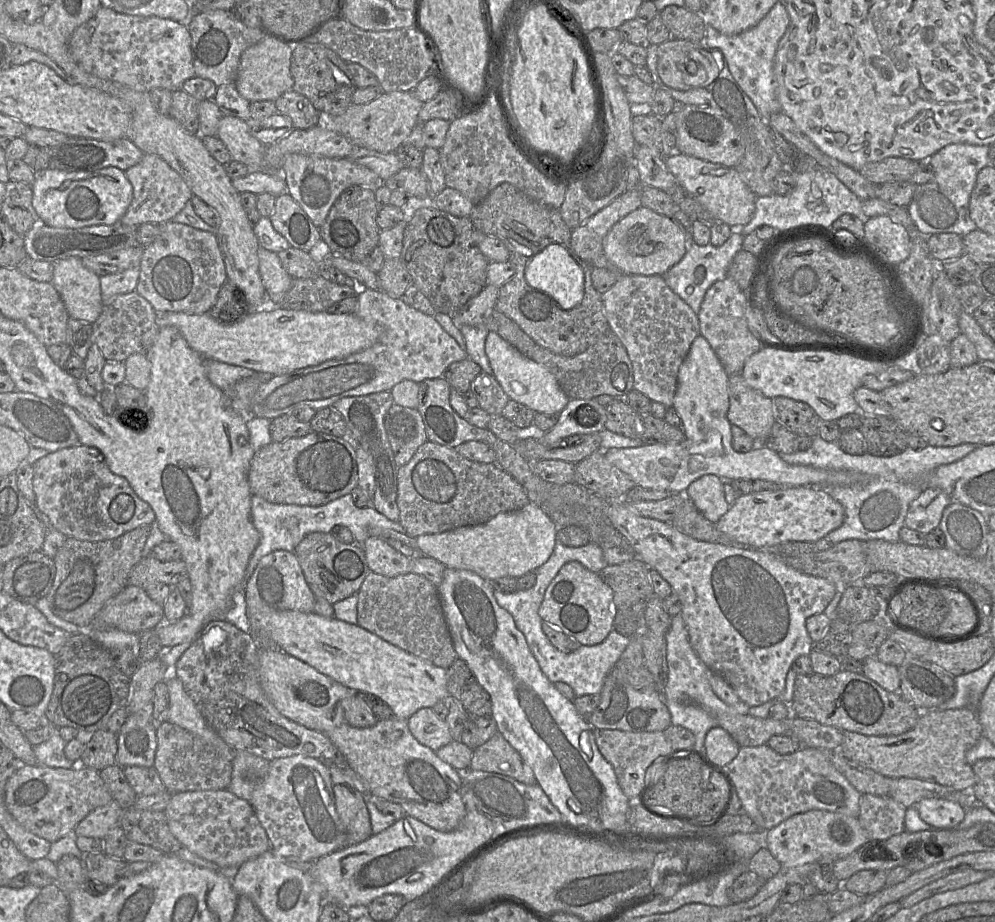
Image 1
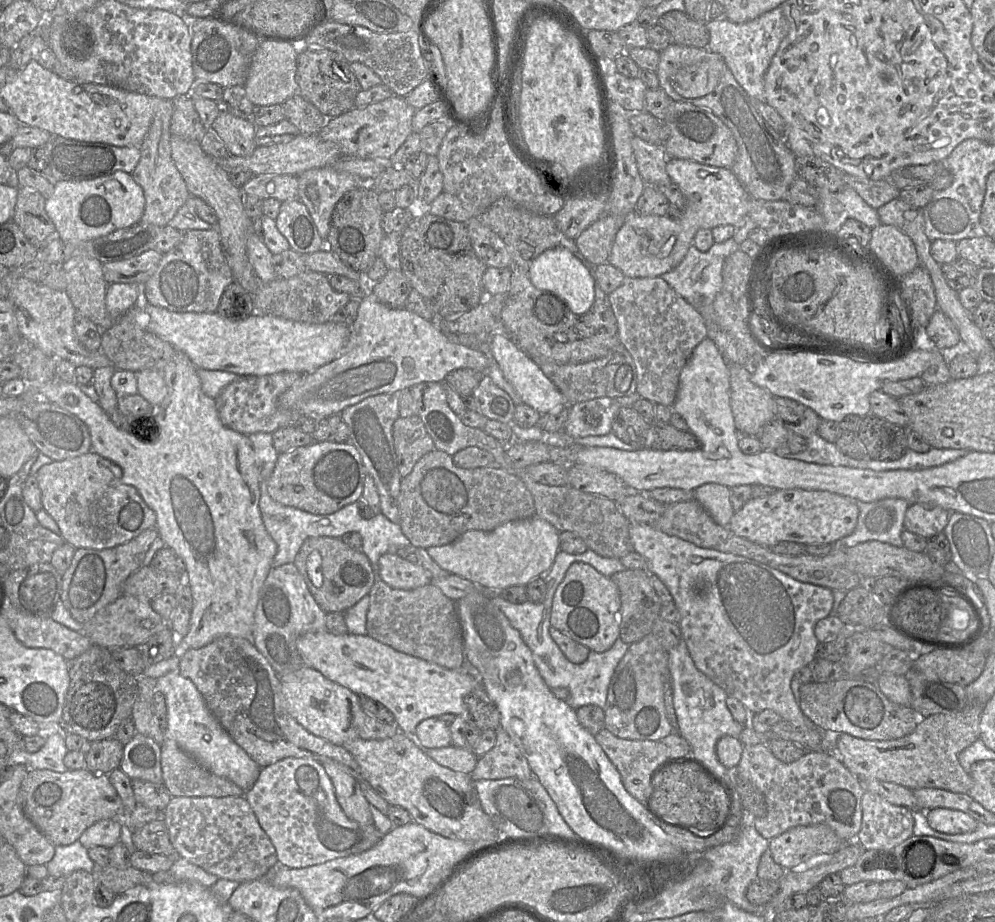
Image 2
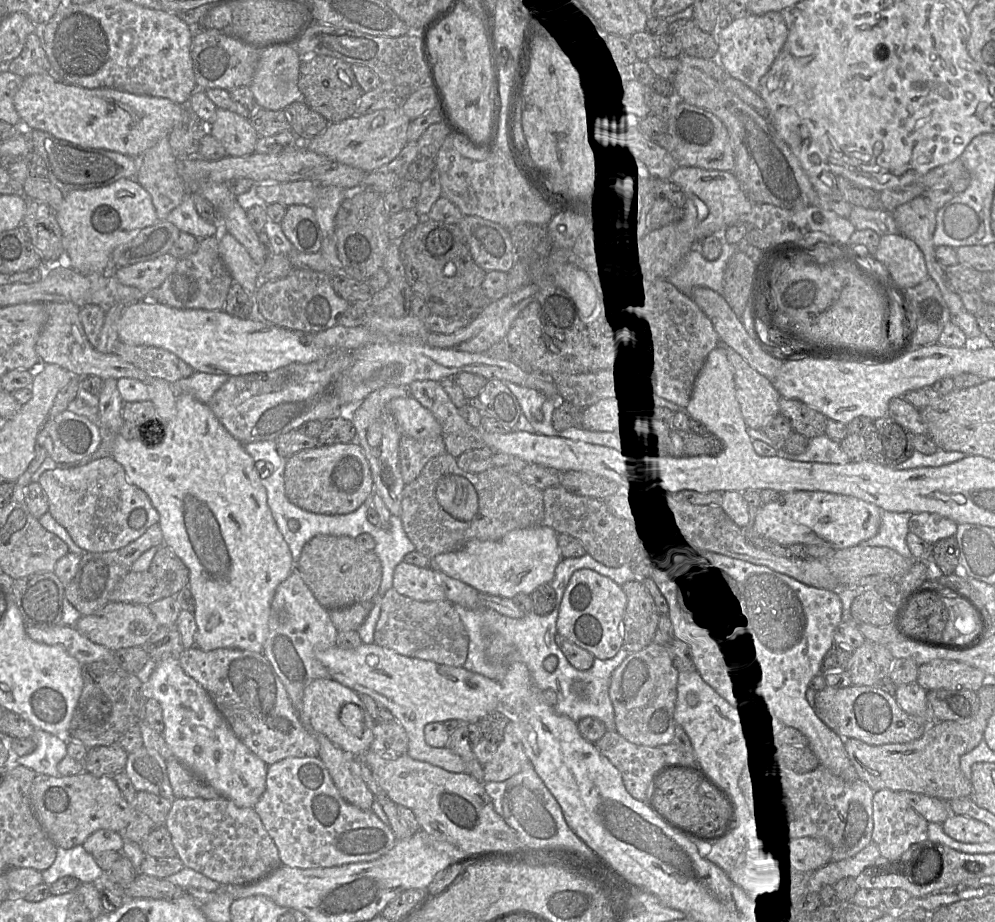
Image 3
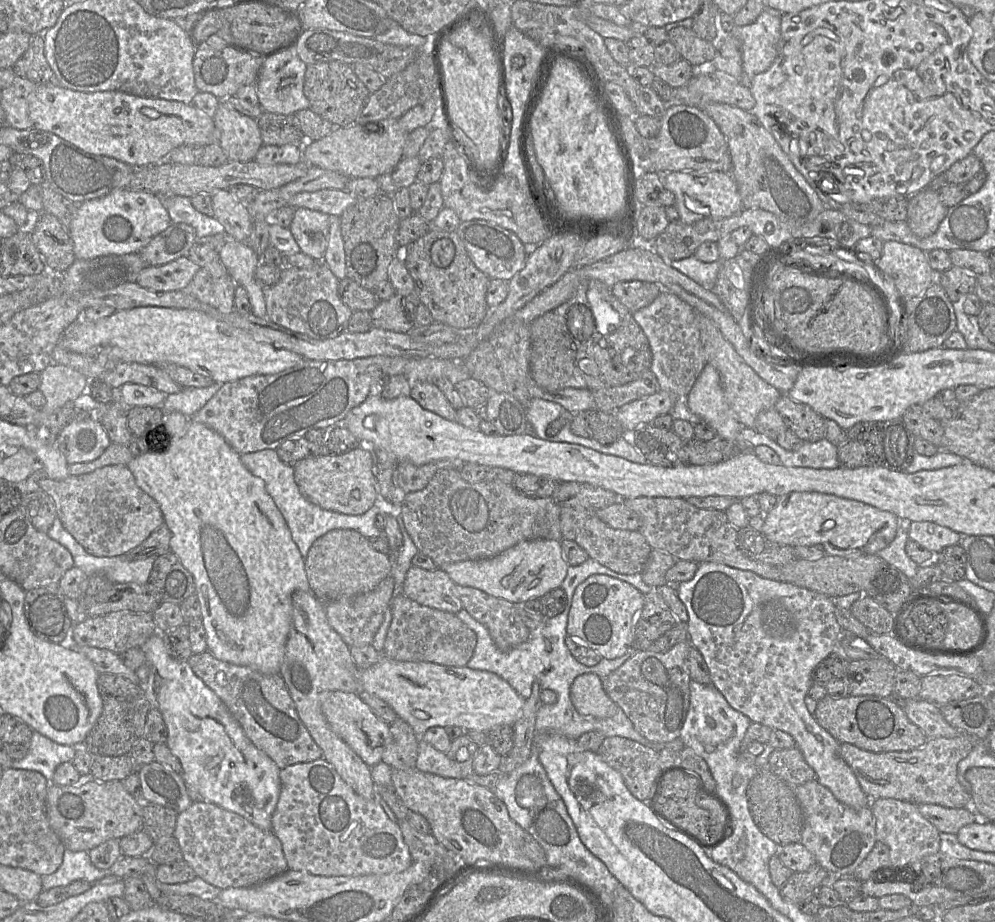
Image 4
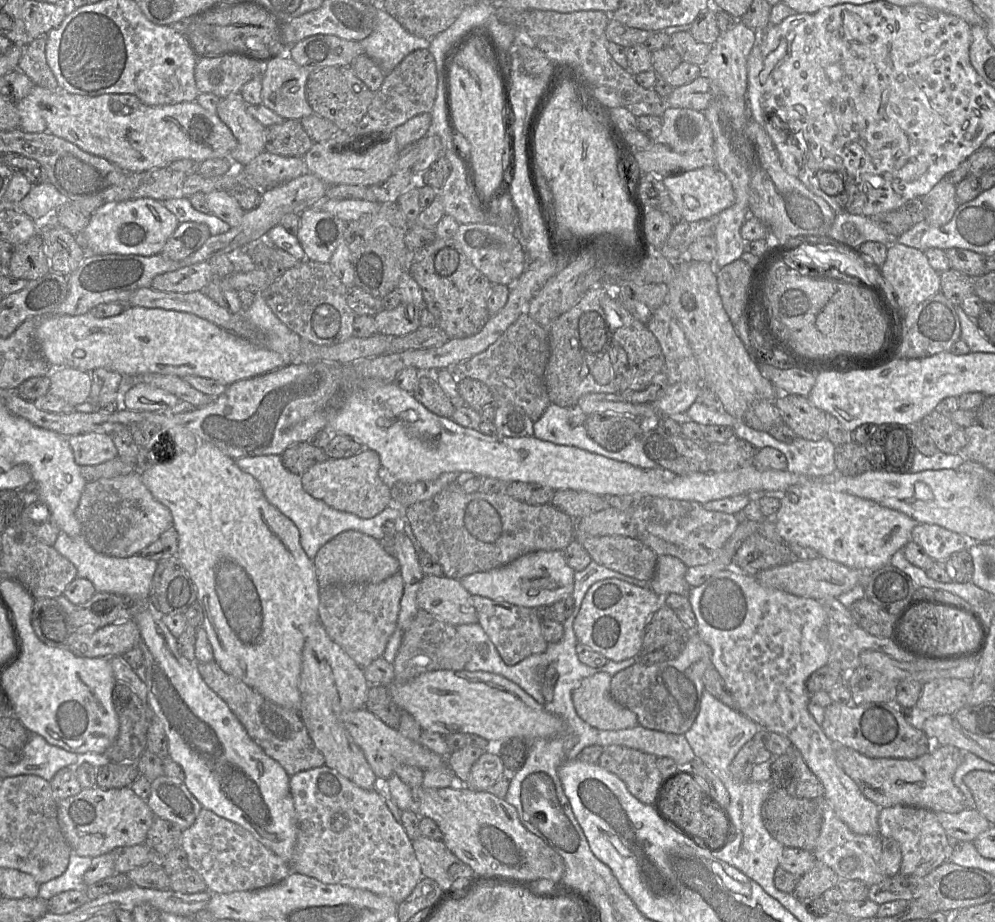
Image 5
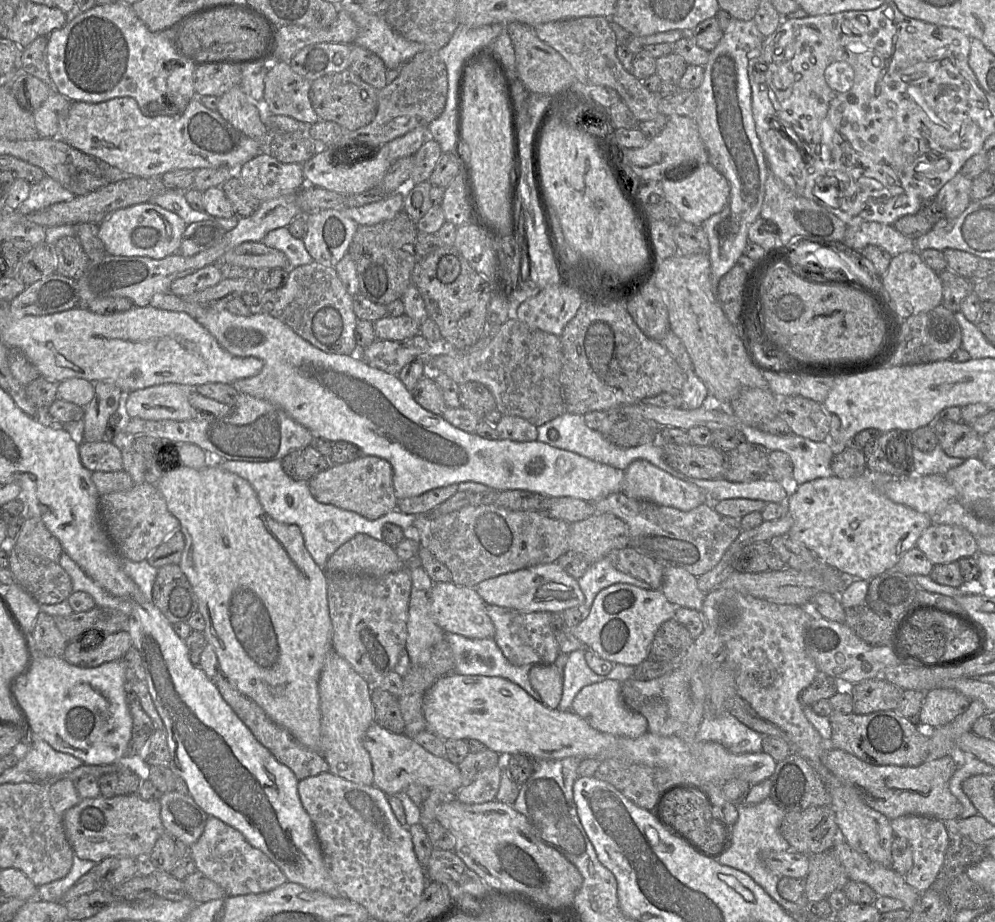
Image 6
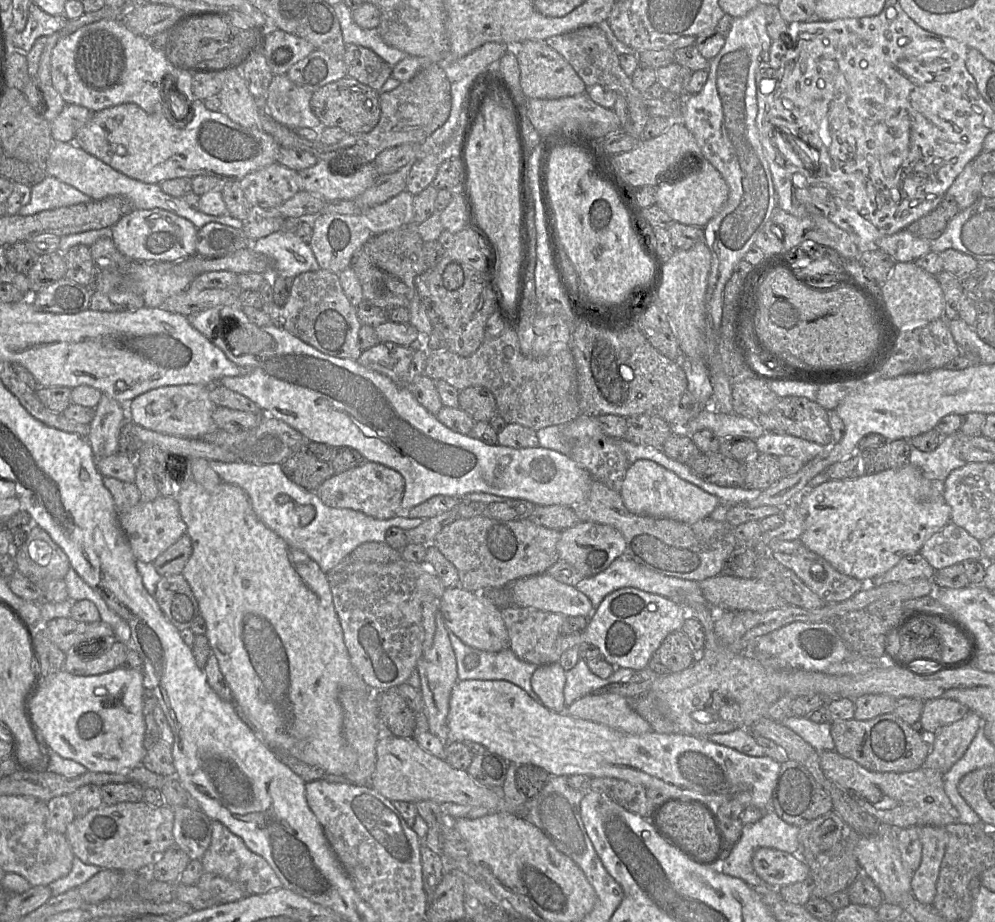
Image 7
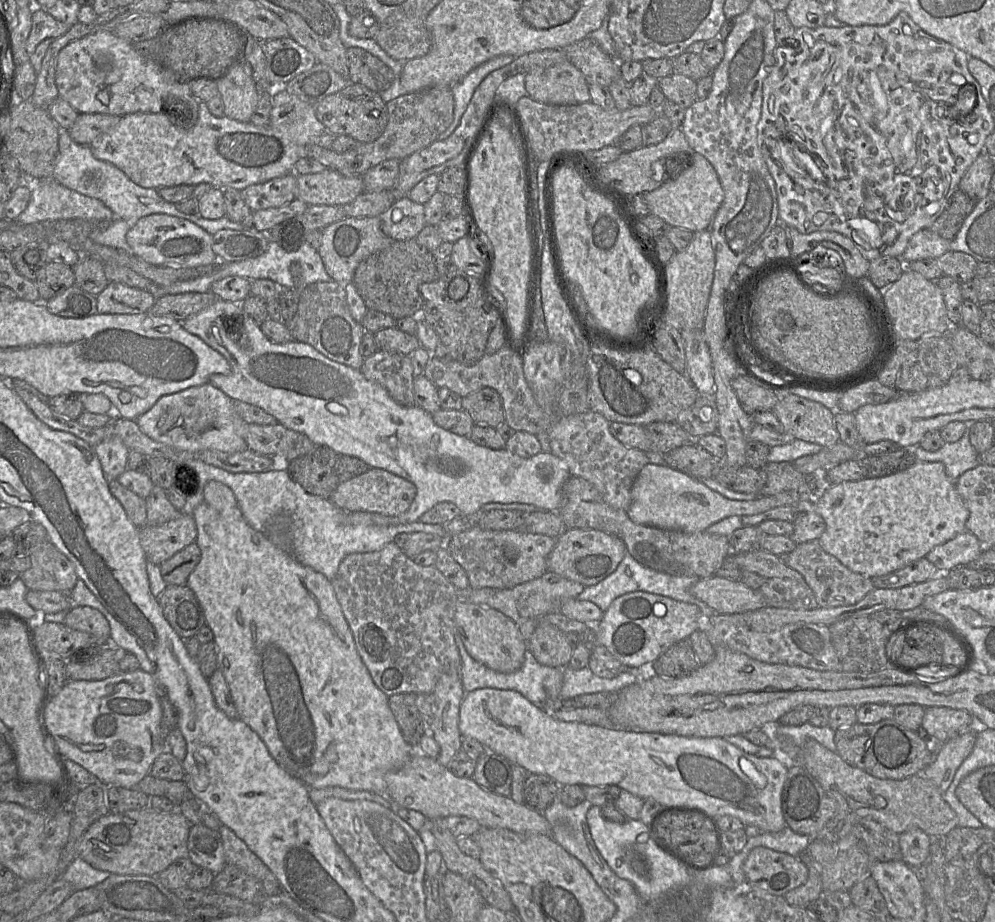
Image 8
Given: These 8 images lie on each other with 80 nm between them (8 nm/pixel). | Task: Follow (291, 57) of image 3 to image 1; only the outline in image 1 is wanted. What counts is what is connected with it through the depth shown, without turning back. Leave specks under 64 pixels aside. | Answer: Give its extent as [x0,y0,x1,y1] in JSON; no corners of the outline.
[234,36,293,101]

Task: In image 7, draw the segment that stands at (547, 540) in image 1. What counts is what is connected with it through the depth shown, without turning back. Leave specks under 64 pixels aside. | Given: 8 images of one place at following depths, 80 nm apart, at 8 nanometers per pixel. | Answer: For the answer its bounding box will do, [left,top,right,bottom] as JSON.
[506,573,594,618]

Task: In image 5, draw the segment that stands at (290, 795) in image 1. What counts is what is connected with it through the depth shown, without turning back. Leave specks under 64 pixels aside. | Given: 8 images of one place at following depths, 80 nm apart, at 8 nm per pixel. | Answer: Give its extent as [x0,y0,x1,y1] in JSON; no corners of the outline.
[289,765,423,904]

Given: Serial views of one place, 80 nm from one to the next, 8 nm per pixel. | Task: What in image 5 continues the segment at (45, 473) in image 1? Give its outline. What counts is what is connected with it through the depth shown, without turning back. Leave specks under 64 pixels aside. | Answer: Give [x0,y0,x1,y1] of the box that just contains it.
[76,471,173,558]

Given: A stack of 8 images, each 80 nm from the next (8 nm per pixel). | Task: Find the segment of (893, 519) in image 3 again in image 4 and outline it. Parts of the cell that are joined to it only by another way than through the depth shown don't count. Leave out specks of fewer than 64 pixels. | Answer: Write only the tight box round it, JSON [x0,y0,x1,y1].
[878,522,919,579]

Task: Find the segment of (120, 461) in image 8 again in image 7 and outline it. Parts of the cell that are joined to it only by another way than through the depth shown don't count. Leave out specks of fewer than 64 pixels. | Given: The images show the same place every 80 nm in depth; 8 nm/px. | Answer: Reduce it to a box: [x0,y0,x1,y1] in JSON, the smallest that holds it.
[86,393,123,460]

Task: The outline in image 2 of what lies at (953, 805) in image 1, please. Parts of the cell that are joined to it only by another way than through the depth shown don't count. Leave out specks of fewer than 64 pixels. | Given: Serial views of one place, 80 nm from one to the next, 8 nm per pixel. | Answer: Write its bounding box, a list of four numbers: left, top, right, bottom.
[926,808,978,834]

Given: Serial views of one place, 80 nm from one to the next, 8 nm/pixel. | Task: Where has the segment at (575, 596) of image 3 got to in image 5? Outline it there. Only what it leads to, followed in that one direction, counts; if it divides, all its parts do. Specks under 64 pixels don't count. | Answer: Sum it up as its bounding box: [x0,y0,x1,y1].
[573,578,663,662]

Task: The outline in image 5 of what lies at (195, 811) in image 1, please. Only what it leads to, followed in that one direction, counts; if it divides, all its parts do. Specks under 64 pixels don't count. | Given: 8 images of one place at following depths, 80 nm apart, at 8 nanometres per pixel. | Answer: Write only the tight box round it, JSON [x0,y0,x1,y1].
[181,808,292,894]

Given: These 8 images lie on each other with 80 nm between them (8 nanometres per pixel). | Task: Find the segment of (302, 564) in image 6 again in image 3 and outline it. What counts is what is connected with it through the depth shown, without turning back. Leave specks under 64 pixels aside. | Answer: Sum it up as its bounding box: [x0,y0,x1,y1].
[68,393,296,653]

